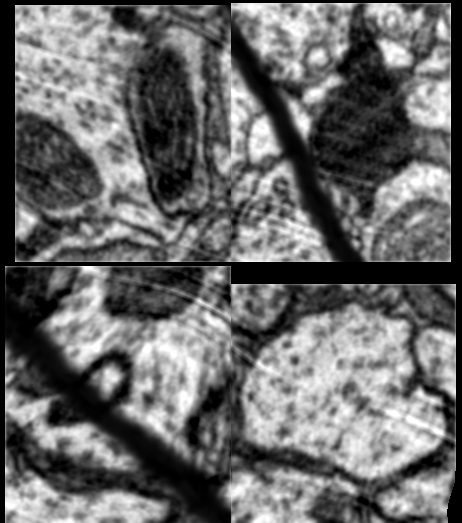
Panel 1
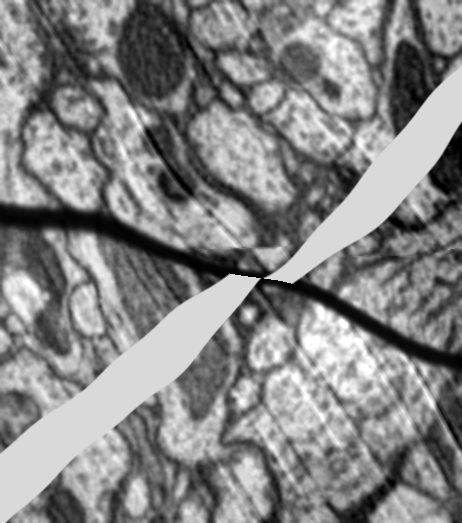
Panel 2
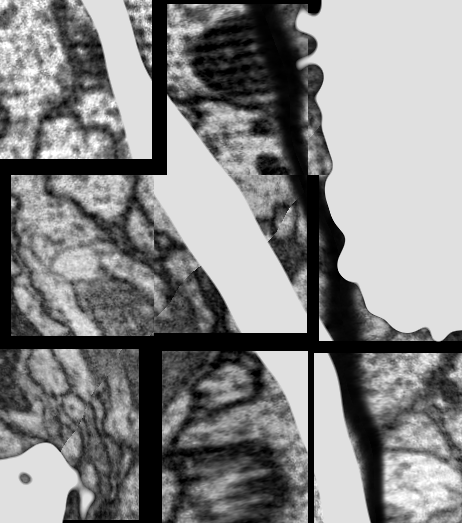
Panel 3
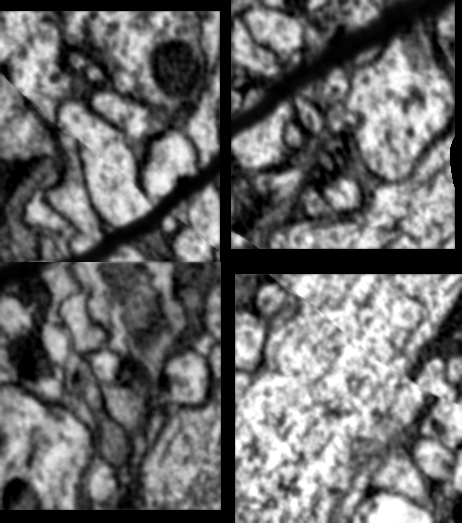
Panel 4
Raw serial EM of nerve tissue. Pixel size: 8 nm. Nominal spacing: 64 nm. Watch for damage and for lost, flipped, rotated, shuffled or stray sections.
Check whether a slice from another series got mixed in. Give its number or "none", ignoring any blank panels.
1

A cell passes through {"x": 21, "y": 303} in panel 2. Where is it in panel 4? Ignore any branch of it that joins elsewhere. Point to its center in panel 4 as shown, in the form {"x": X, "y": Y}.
{"x": 14, "y": 320}

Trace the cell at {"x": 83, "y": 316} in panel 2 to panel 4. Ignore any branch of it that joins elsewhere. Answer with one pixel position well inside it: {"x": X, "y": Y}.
{"x": 89, "y": 337}

